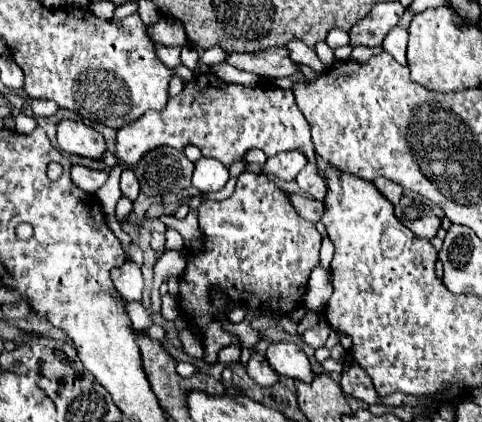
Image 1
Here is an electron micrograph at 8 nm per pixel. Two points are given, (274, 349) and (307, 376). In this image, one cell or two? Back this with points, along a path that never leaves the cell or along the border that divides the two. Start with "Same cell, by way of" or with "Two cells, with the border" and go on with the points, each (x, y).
Same cell, by way of (291, 362)

